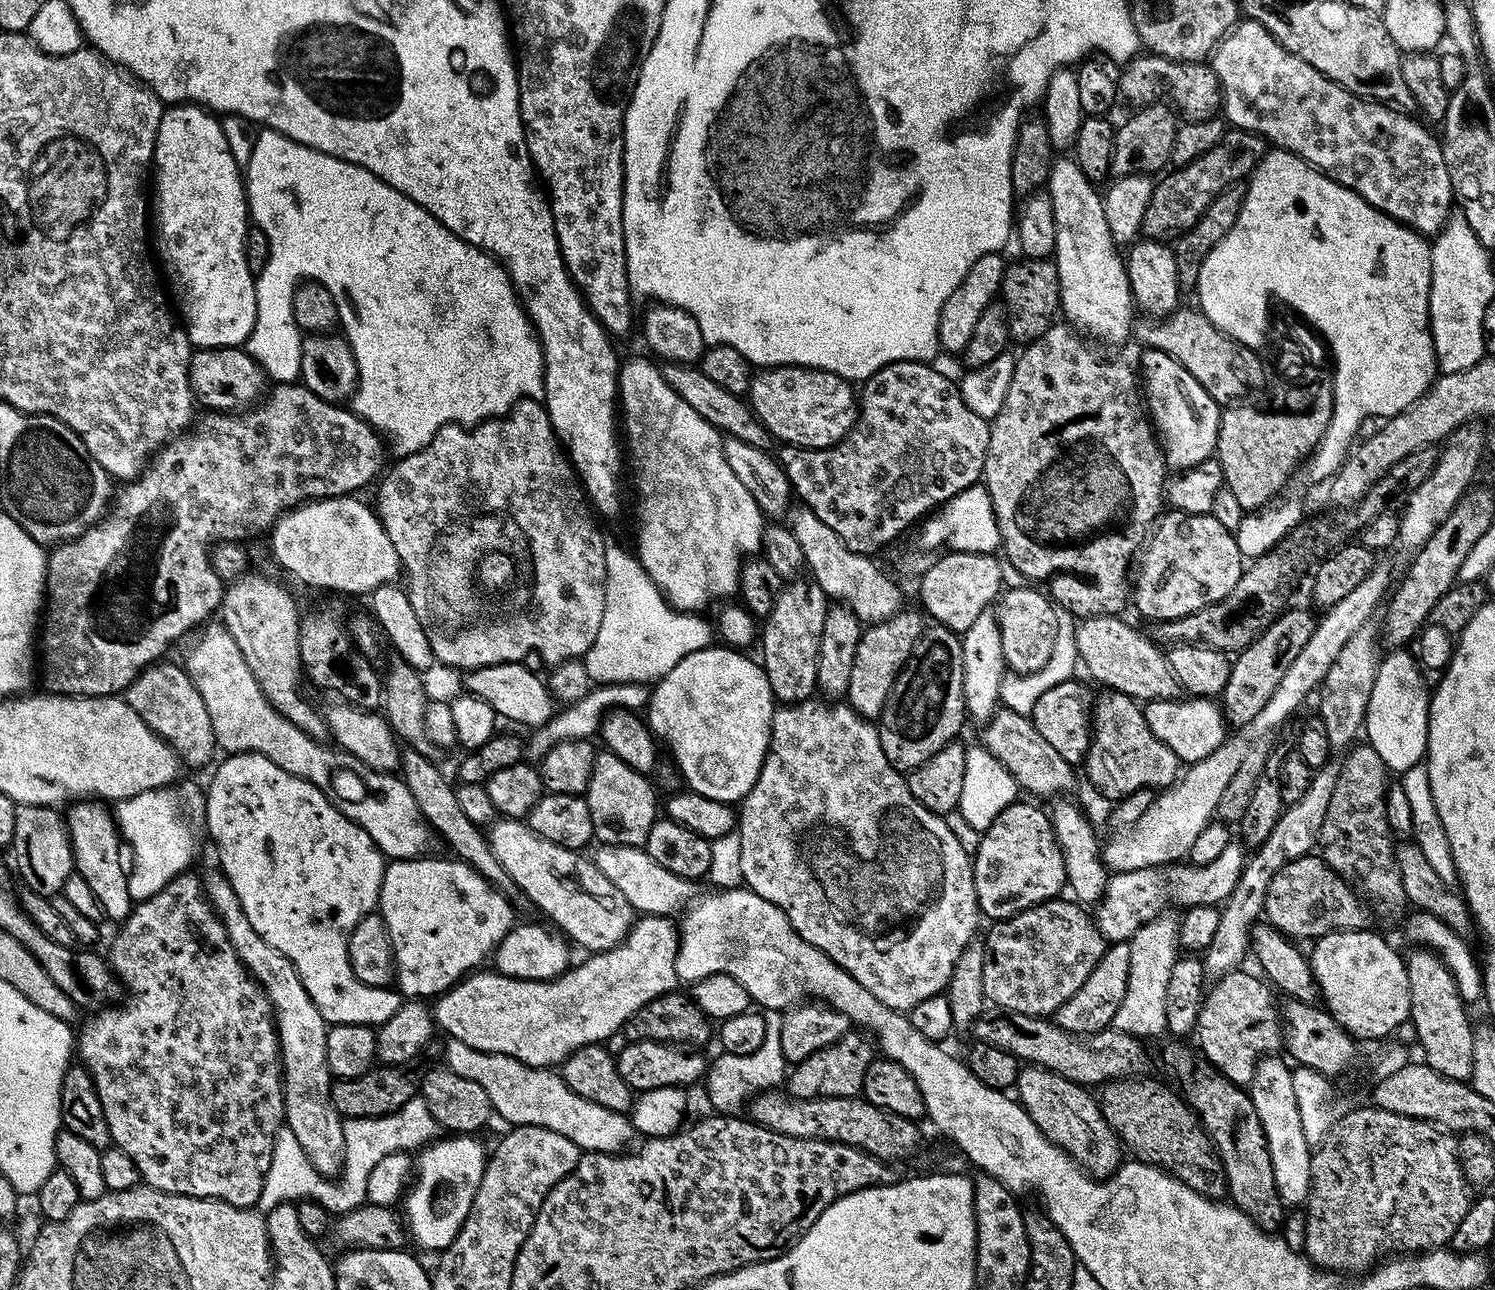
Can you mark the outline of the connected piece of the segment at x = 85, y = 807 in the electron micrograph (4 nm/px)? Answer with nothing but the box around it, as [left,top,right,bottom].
[66,798,134,922]

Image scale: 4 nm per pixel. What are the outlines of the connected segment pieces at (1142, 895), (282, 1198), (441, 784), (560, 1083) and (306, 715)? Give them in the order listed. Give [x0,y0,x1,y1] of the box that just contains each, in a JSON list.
[[1094,842,1246,942],[257,1094,438,1214],[402,750,518,897],[443,1039,634,1153],[218,570,329,741]]

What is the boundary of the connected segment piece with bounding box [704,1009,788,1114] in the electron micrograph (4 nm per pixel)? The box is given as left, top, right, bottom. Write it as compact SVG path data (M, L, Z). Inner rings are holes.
M767 1009L764 1012L766 1035L761 1049L746 1055L730 1055L721 1053L713 1063L709 1063L704 1079L706 1094L712 1104L713 1111L720 1114L734 1114L762 1092L773 1091L781 1087L787 1079L788 1063L782 1054L781 1030L783 1013L779 1009Z

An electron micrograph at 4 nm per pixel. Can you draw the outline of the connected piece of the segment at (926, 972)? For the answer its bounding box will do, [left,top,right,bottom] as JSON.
[738,698,982,1014]

